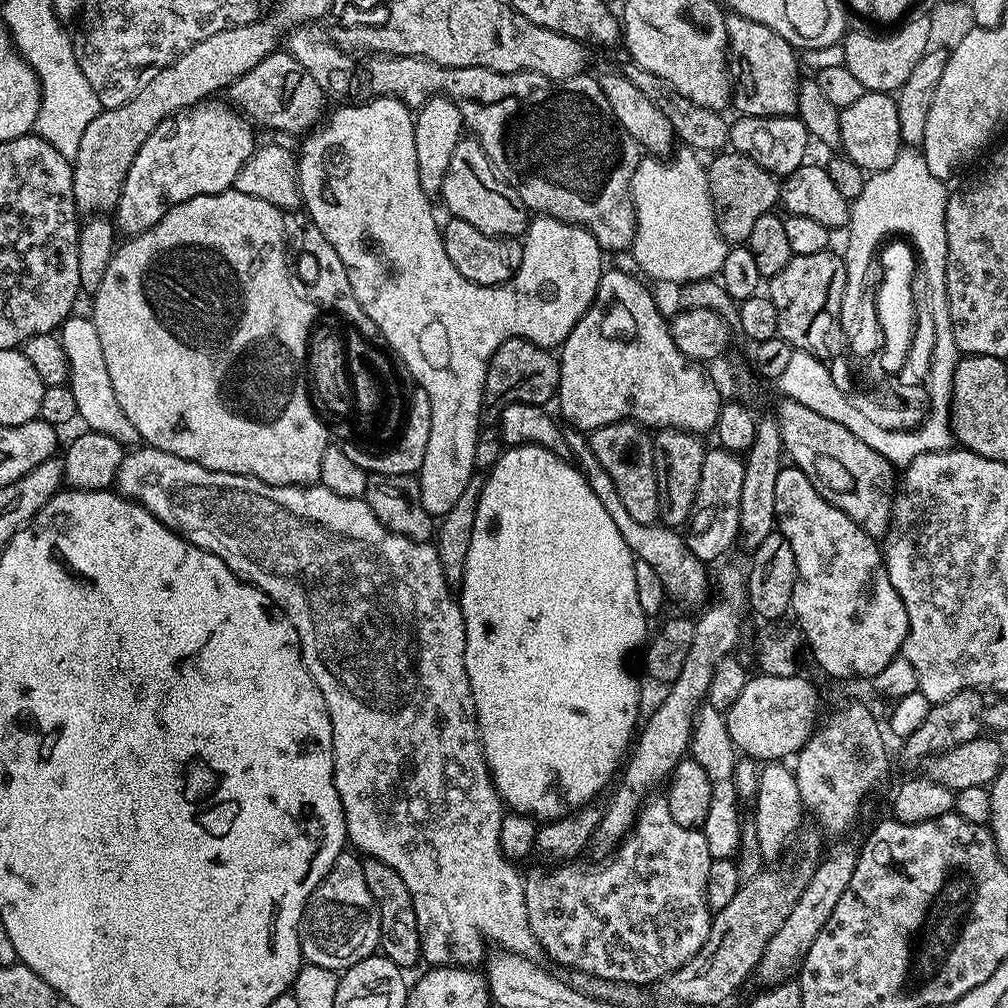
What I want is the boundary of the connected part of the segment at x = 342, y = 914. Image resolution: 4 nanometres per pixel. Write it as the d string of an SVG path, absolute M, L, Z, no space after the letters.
M345 850L341 852L336 864L326 874L326 878L322 878L322 882L312 891L306 902L300 919L300 955L307 963L326 966L339 973L373 955L379 946L378 910L374 906L374 898L370 898L370 886L366 886L366 874L361 857L355 851Z

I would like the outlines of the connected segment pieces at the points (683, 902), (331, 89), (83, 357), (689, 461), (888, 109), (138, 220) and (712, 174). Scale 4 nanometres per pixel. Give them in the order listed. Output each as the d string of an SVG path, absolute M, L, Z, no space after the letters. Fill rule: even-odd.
M664 798L652 800L645 799L639 816L635 824L632 825L632 831L620 841L618 847L607 857L605 864L580 864L582 862L560 862L549 872L527 873L524 881L524 897L526 898L526 914L530 922L530 930L534 934L537 945L545 952L556 964L561 964L564 968L576 968L577 973L597 976L600 980L616 980L620 984L638 984L644 980L652 985L669 976L674 970L678 970L698 950L702 950L702 942L710 934L712 925L713 909L708 906L708 895L706 886L708 885L708 875L713 858L710 849L707 846L706 838L699 827L687 828L674 822L674 817L670 814L670 806Z
M319 23L299 25L287 33L286 51L289 52L299 64L306 66L306 70L310 70L310 74L314 78L314 82L318 82L318 86L329 97L332 96L336 102L348 102L353 98L375 98L378 96L393 96L395 100L400 100L407 108L419 110L423 106L425 100L429 96L435 96L443 93L449 96L454 102L454 106L458 106L458 110L464 119L465 129L469 133L474 134L475 139L480 141L482 150L488 156L488 160L496 167L496 174L501 180L513 188L518 194L518 198L522 198L522 202L533 213L549 216L550 218L558 218L567 224L578 224L585 228L590 234L594 234L594 238L598 242L598 246L605 253L620 252L631 249L632 239L636 233L636 211L632 205L632 179L634 178L634 170L640 164L642 159L642 149L637 144L636 139L632 137L618 122L618 118L614 114L614 110L610 110L610 102L606 102L606 94L602 94L600 89L600 81L594 75L581 74L574 78L566 78L565 80L551 80L545 76L539 76L536 72L495 72L494 70L486 70L485 68L443 68L440 64L435 64L429 60L423 60L417 56L381 56L379 54L368 54L363 57L361 64L356 64L357 57L349 54L345 49L340 48L333 40L331 35L328 36L320 29Z
M73 314L60 325L58 339L62 350L68 359L68 389L74 394L77 404L77 417L82 421L85 429L98 434L110 434L119 444L136 446L141 443L138 430L126 414L118 406L118 398L114 398L114 385L110 383L110 373L106 371L106 357L102 354L102 346L98 339L98 330L94 330L94 322L87 316Z
M662 428L652 437L654 474L658 482L659 523L666 528L683 529L692 517L694 498L698 494L698 478L702 478L702 458L706 451L701 437L681 428Z
M866 92L858 102L839 109L840 111L840 145L843 155L854 162L866 174L890 170L900 157L902 141L900 123L895 99L886 92Z
M201 102L192 108L182 108L173 116L167 116L156 127L154 134L142 142L142 150L138 150L126 174L120 200L114 209L114 223L121 233L135 234L150 230L150 226L158 223L175 204L181 204L195 196L226 192L235 185L238 170L246 166L250 154L256 151L258 139L252 133L253 125L243 115L225 105L222 107L212 103L216 102Z
M721 151L711 157L708 169L708 185L712 205L716 207L720 221L720 233L729 242L747 242L750 230L762 214L773 211L780 199L780 184L772 173L762 170L758 162L750 162L741 152Z

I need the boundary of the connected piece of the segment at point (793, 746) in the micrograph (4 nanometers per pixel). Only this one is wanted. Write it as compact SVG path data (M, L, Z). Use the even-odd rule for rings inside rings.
M756 674L748 679L746 686L742 686L742 694L738 694L738 698L734 698L734 706L728 708L724 720L737 753L757 762L784 762L799 752L800 747L816 731L818 727L816 711L819 708L820 696L816 693L815 686L803 674L790 677Z

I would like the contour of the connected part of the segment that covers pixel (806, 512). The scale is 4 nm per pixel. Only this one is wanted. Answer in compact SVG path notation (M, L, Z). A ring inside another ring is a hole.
M795 466L780 469L774 486L776 528L790 542L796 559L796 581L792 595L791 615L803 633L807 651L812 651L816 664L828 676L848 680L851 676L871 678L878 670L886 670L894 657L901 655L908 633L906 606L898 598L898 590L888 577L881 545L848 517L845 512L830 506L826 498L810 482L804 471Z

